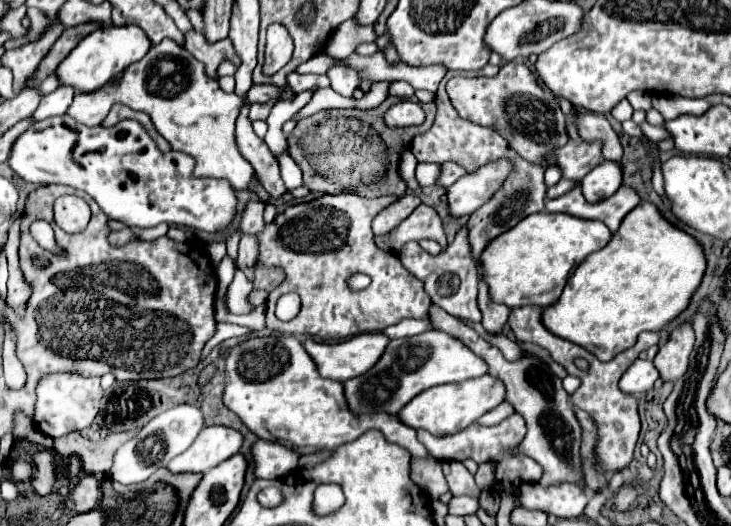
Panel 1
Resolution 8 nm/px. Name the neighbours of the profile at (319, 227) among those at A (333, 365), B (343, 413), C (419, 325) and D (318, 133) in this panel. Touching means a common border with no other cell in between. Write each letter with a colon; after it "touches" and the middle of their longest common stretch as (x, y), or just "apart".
A: touches (343, 339)
B: touches (285, 333)
C: touches (403, 319)
D: touches (363, 196)

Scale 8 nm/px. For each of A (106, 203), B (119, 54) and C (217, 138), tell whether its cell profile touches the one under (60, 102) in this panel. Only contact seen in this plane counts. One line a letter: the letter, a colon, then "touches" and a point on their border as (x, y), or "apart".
A: touches (49, 117)
B: touches (68, 86)
C: touches (70, 102)

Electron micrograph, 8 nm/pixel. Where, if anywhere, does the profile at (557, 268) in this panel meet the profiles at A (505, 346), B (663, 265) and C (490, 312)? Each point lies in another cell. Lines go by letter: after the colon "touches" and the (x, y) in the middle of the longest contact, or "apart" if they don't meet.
A: apart
B: touches (573, 271)
C: touches (490, 296)

